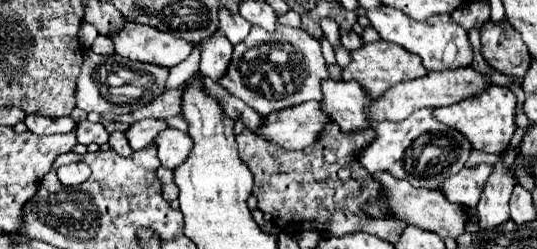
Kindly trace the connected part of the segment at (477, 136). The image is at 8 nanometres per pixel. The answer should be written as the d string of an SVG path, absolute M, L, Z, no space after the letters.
M487 85L487 89L483 93L479 93L477 97L463 99L449 107L433 109L433 117L451 129L457 129L471 143L473 149L499 155L501 151L505 151L509 147L509 141L513 137L515 109L517 109L517 99L507 87Z

